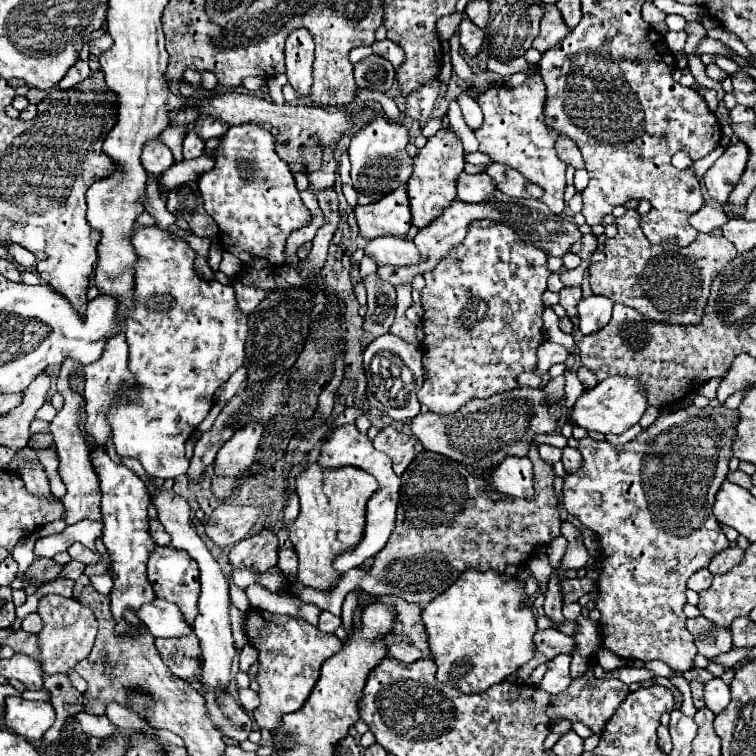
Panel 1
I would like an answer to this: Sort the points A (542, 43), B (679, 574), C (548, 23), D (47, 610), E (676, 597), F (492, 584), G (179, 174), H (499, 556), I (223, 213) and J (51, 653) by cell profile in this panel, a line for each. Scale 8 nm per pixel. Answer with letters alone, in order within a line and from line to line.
A C
B E
D J
F
G
H
I

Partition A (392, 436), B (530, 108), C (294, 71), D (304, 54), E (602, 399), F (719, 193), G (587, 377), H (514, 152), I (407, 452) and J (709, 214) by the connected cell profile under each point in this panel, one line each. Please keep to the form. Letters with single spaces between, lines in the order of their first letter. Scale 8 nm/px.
A I
B H
C D
E
F
G
J

